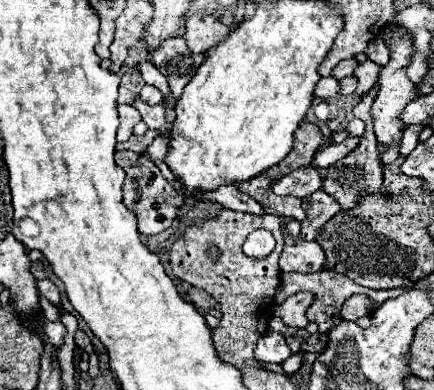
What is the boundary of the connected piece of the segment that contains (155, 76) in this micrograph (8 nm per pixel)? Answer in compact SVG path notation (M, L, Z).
M143 60L143 62L139 62L137 64L137 70L139 70L139 74L143 76L143 80L145 80L145 84L151 84L151 86L155 86L157 90L161 90L163 92L163 96L167 98L171 92L169 92L169 86L167 86L167 80L165 80L165 76L149 62L149 60Z

